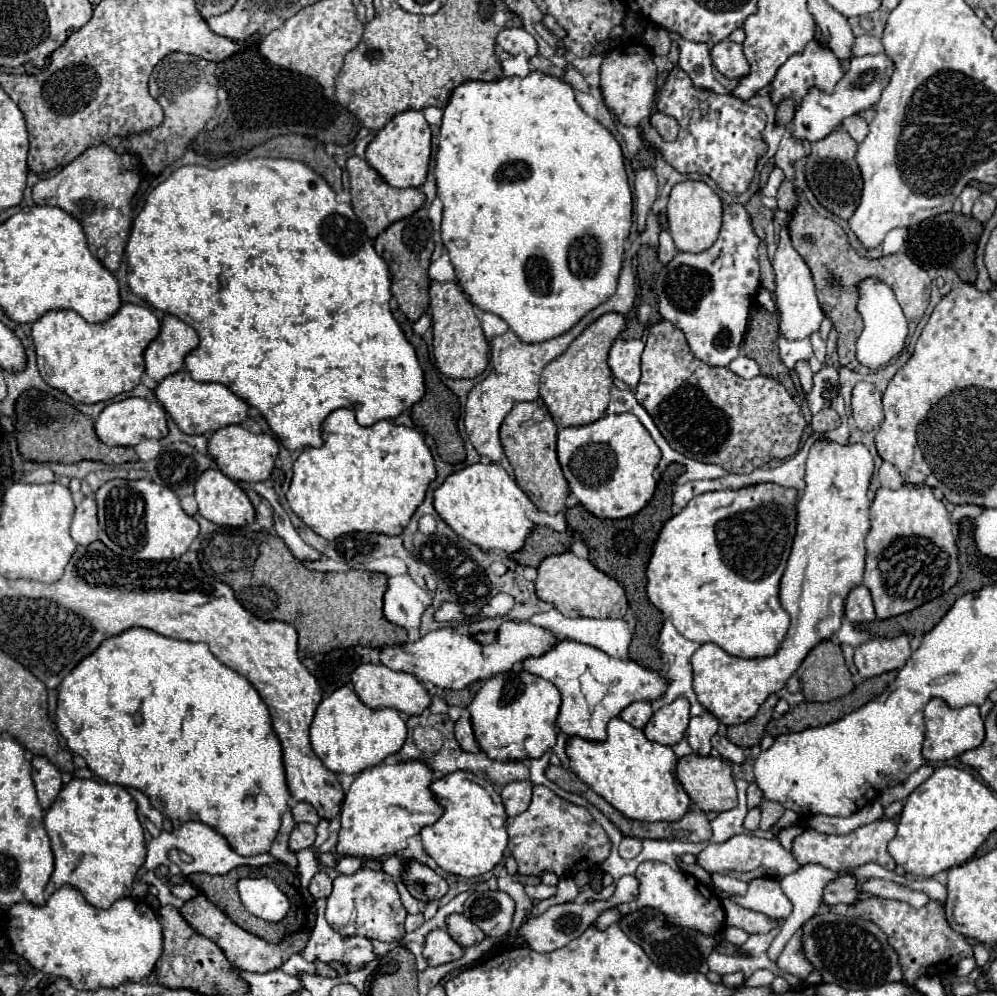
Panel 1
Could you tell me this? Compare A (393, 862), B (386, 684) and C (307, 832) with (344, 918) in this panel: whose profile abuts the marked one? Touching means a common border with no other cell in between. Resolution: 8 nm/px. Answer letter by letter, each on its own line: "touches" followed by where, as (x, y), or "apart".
A: touches (388, 874)
B: apart
C: apart

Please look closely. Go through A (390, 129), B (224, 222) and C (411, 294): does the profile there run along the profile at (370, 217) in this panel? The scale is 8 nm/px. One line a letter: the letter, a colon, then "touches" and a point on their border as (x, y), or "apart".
A: touches (387, 181)
B: touches (361, 223)
C: touches (400, 219)

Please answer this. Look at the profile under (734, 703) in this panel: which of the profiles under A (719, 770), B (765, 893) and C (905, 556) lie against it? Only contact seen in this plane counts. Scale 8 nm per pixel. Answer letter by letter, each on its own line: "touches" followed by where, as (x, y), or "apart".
A: apart
B: apart
C: touches (869, 528)

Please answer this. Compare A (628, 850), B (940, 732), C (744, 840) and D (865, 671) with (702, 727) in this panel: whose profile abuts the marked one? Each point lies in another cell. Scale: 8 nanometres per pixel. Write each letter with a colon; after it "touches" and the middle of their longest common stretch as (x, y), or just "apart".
A: apart
B: apart
C: apart
D: apart

